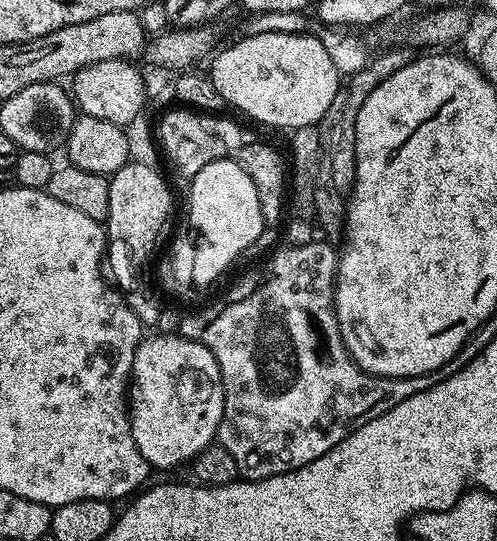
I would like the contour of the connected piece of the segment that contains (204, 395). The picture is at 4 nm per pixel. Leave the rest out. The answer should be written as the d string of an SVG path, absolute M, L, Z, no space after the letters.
M153 334L154 336L145 335L140 341L140 345L136 347L136 357L132 363L132 375L130 377L130 419L132 422L132 433L134 434L134 442L138 446L138 450L142 454L142 458L146 458L146 462L153 468L176 468L179 464L187 465L189 461L195 457L196 453L207 444L213 443L217 439L220 430L220 419L222 418L222 410L224 409L224 391L222 390L222 382L220 381L220 367L214 358L214 354L206 345L201 344L199 339L192 338L187 340L183 334Z

